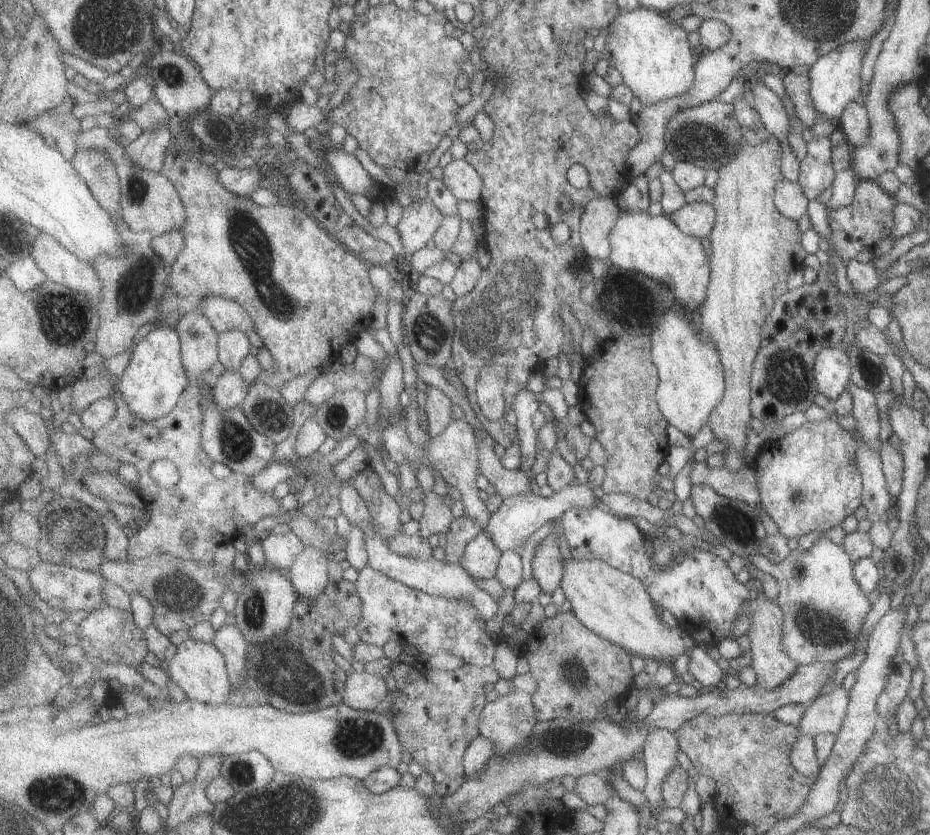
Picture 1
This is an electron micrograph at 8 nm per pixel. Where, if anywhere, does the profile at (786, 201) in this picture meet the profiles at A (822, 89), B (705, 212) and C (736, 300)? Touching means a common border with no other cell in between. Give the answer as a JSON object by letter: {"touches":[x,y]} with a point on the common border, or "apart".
{"A":"apart","B":"apart","C":{"touches":[777,206]}}

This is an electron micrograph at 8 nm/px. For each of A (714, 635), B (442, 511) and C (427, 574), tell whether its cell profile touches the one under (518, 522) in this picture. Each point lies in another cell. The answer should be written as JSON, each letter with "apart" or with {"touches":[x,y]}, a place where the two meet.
{"A":{"touches":[575,507]},"B":"apart","C":"apart"}

